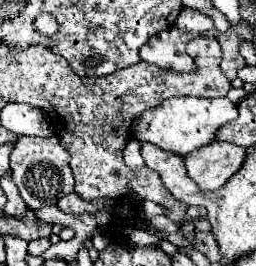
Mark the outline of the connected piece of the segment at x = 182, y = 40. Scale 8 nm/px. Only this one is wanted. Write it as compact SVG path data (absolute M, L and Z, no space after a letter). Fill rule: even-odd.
M171 26L167 30L161 30L159 34L155 34L155 38L149 38L147 44L139 50L139 54L145 62L157 64L161 68L191 72L193 60L185 52L187 42L189 42L187 36L177 32L175 26Z

